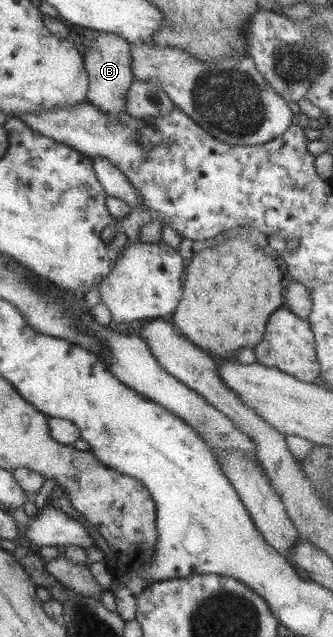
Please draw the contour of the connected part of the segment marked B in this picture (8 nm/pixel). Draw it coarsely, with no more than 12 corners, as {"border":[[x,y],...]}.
{"border":[[92,32],[84,41],[85,101],[119,117],[134,80],[132,45]]}

